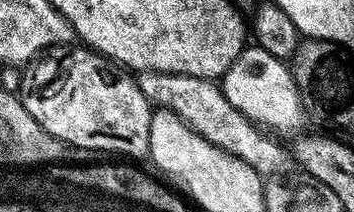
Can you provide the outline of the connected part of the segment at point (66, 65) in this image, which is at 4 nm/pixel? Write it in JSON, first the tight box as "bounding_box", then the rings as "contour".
{"bounding_box":[17,55,147,161],"contour":[[[63,55],[60,59],[43,57],[22,72],[17,94],[24,109],[54,139],[59,139],[68,148],[80,147],[83,151],[100,151],[103,155],[124,155],[124,160],[139,161],[147,155],[147,132],[145,119],[139,116],[131,99],[111,79],[103,76],[103,71],[91,59],[83,55]]]}

